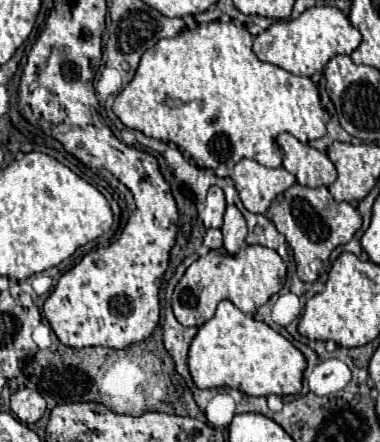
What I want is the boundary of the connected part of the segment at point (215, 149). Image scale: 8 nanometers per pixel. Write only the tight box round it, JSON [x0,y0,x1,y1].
[112,21,326,169]

